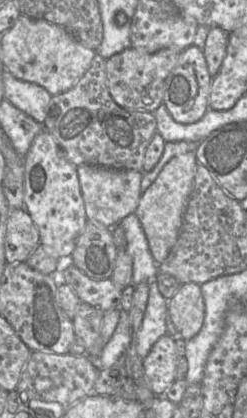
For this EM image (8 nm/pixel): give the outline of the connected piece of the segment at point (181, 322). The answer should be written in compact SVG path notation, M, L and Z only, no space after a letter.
M197 283L181 284L168 300L168 313L185 341L192 339L201 330L205 317L205 303L201 286Z

